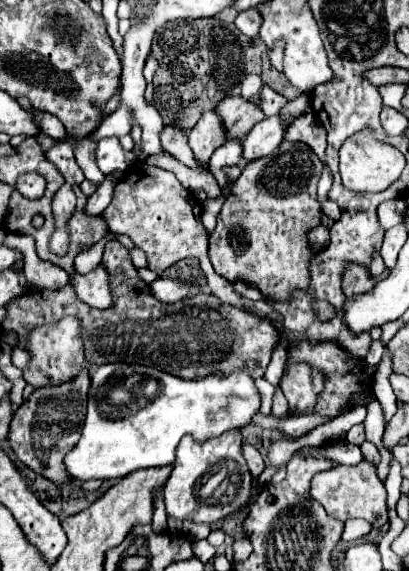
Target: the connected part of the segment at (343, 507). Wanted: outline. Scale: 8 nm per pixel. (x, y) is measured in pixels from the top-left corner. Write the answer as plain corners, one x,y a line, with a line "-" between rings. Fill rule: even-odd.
362,461
356,467
340,465
336,469
330,469
328,473
314,475
310,495
322,503
322,507
330,513
330,517
336,517
340,521
348,521
350,517
362,517
370,521
375,529
383,527
388,521
386,489
384,483
378,479
374,465
370,465
368,461

